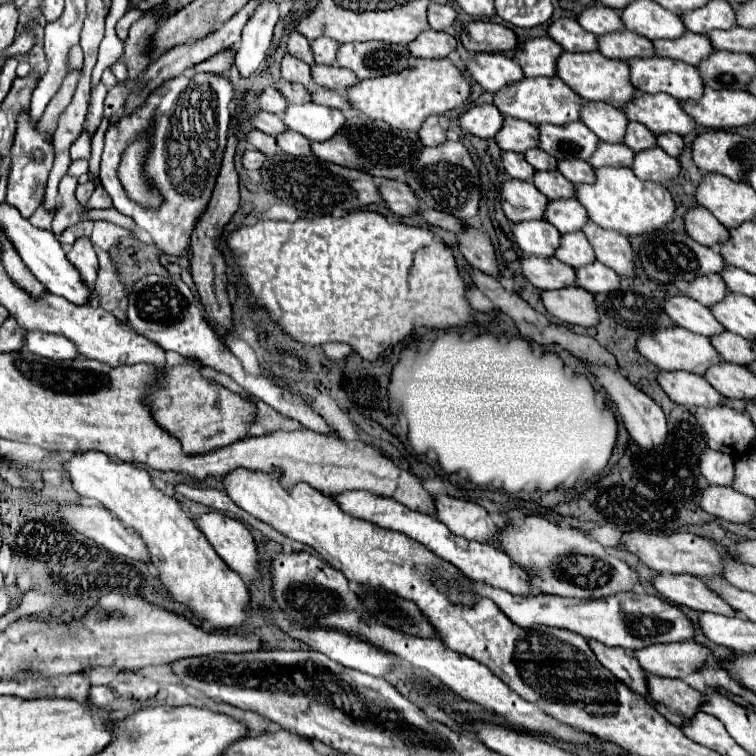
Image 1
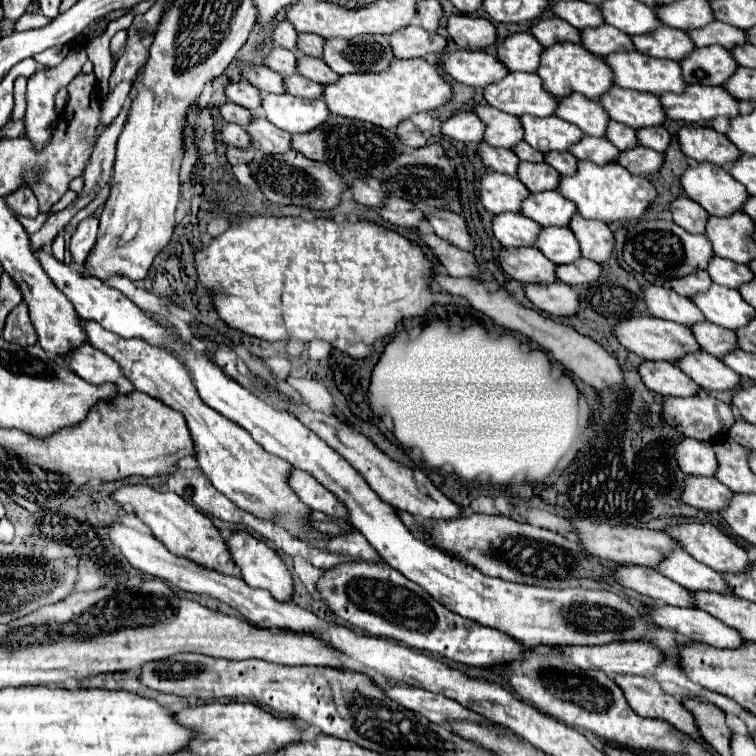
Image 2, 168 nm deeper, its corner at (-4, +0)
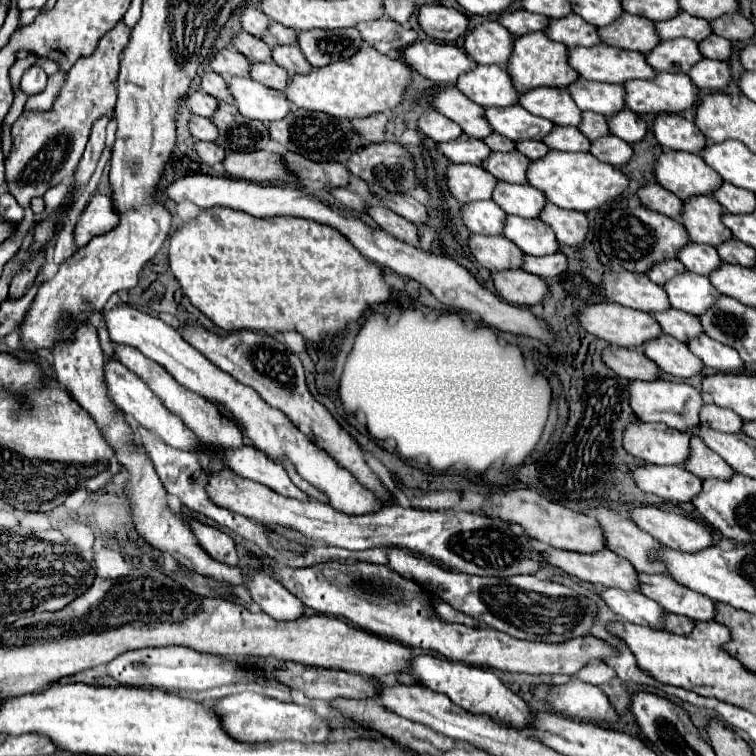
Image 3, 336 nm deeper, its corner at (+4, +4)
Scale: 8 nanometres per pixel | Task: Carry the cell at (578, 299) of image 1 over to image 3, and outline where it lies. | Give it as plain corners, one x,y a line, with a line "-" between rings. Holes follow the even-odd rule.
521,268
517,270
503,270
493,274
493,284
497,294
515,306
531,306
543,300
547,294
547,286
539,276
531,276
523,272

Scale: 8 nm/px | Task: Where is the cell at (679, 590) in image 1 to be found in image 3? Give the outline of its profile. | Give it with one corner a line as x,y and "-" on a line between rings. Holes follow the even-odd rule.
545,548
543,560
551,566
561,568
569,576
575,576
581,582
591,582
595,586
605,588
621,588
621,590
639,590
637,570
629,560
615,556
615,552
603,548
593,554
567,552
557,548

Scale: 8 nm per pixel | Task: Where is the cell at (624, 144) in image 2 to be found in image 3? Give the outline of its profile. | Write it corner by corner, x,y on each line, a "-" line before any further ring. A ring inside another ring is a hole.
581,112
581,124
577,128
589,140
597,140
597,138
609,134
609,130
607,130
607,118
603,114
597,114
597,112

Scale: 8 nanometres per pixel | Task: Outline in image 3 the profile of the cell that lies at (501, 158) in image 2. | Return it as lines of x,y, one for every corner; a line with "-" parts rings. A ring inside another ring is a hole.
461,134
459,138
455,138
451,142
441,142
435,148
437,148
437,152
441,152
445,158
449,158
455,164
467,162
467,164
479,166
491,154
491,150
481,140
471,138
467,134

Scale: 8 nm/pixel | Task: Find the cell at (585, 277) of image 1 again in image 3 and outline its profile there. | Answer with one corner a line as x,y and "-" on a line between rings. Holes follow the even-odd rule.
559,252
549,254
549,256
527,256
525,254
521,268
541,278
553,278
567,270
567,258

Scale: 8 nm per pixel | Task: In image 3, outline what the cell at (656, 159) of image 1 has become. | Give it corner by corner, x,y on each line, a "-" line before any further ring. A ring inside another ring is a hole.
601,136
599,140
593,140
591,142
591,148
589,152
601,160
601,162
607,162
607,164
613,164
613,166
621,166
621,164
627,164
629,158
633,156
633,150
627,142
619,140
617,136

